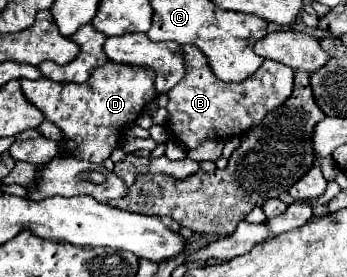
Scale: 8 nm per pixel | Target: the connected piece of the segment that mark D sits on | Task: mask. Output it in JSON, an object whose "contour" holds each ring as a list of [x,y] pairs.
{"contour":[[[120,62],[104,64],[84,84],[52,82],[48,78],[24,80],[22,92],[44,112],[46,120],[54,122],[62,130],[66,150],[72,156],[96,164],[102,164],[110,156],[110,152],[118,146],[122,128],[132,124],[140,116],[144,106],[156,96],[154,74],[150,68]]]}

